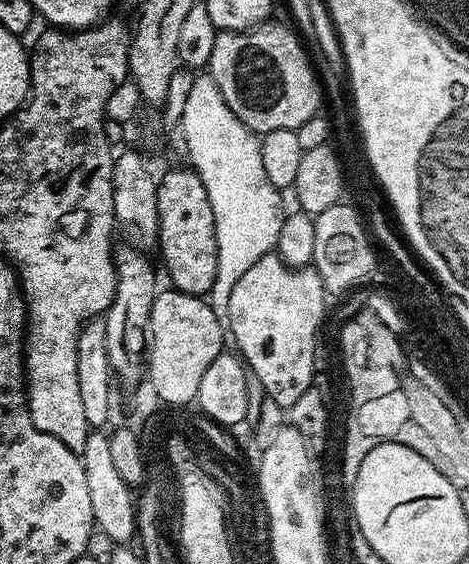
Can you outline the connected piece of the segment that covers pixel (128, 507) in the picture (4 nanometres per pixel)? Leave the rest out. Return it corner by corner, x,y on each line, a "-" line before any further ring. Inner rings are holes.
90,431
87,442
80,452
83,474
87,474
87,490
91,490
91,514
96,531
101,532
117,546
125,546
137,532
137,505
135,492
123,481
111,459
111,442
104,431

